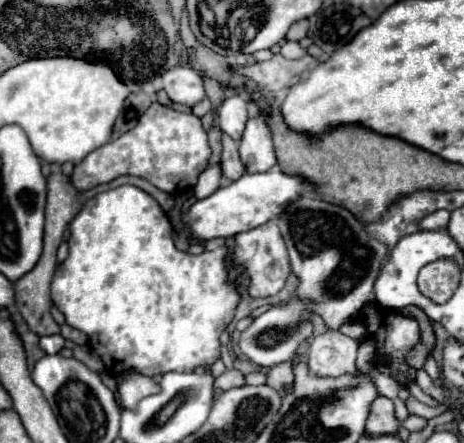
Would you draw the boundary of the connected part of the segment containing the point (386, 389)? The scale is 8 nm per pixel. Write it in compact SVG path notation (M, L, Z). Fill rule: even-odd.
M376 371L376 373L370 373L368 379L376 385L376 389L380 391L380 395L390 397L390 399L396 399L396 397L398 397L398 389L400 389L398 381L394 381L394 379L390 379L390 377L378 377L378 375L380 375L378 371Z

